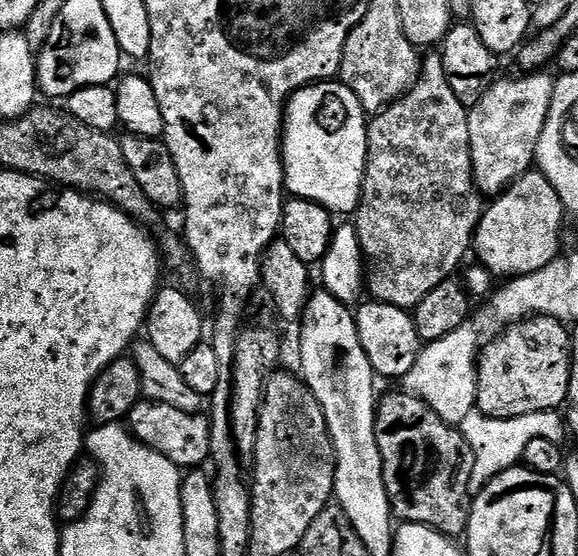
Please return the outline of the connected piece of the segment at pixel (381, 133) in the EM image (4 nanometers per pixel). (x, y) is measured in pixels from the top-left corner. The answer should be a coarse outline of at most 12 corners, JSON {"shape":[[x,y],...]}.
{"shape":[[442,56],[367,121],[366,292],[415,310],[469,255],[468,108]]}

